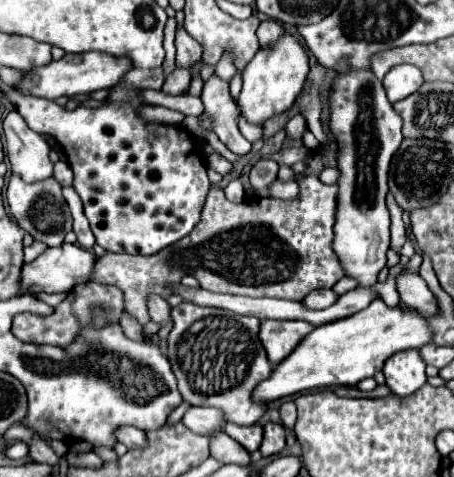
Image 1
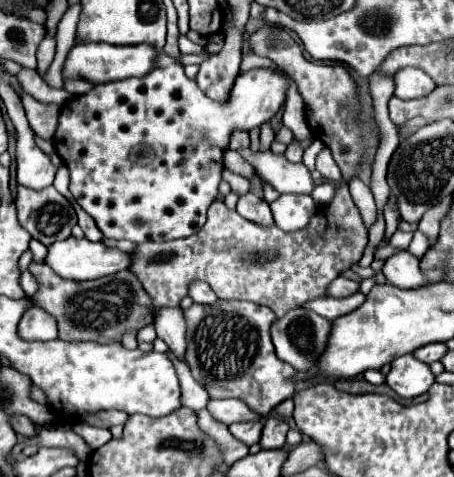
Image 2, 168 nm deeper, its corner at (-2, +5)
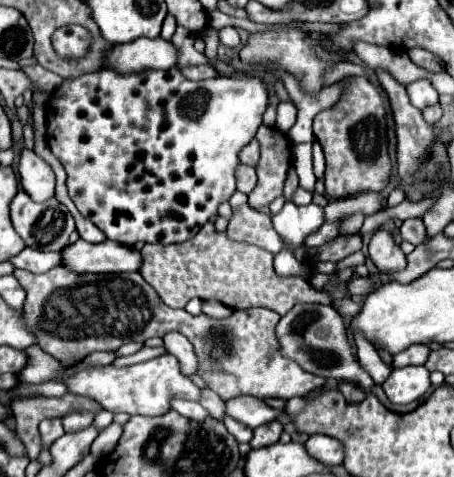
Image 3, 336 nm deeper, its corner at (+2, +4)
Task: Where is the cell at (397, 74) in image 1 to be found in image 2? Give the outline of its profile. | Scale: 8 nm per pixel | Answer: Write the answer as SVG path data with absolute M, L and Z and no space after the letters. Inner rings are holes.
M404 67L396 73L396 91L394 95L400 99L420 99L430 95L436 89L436 83L430 75L416 67Z

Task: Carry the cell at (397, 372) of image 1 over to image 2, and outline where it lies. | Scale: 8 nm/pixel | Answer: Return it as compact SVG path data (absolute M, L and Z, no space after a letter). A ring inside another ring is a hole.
M408 353L392 361L392 369L386 377L386 383L400 397L414 399L432 387L434 375L426 363L418 361L414 355Z

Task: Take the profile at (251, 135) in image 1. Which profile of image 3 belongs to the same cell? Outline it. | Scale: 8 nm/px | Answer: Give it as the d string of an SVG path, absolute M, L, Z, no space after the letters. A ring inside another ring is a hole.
M268 126L258 128L256 140L260 142L260 160L256 164L258 184L250 192L248 204L262 208L282 194L286 170L292 166L292 144L280 130Z

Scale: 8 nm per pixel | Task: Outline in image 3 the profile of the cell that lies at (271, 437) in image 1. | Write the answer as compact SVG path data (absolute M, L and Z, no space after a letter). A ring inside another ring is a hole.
M278 420L274 422L268 422L264 426L258 426L254 428L254 438L250 442L252 448L262 448L262 446L270 446L270 444L276 444L280 440L280 434L282 434L282 424Z

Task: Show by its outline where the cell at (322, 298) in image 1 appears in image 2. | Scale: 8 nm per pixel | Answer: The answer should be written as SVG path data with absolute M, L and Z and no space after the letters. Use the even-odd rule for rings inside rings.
M338 277L338 279L334 279L334 283L330 283L330 287L328 287L328 295L332 295L332 297L348 297L348 295L356 293L358 287L360 287L360 285L358 285L356 281Z

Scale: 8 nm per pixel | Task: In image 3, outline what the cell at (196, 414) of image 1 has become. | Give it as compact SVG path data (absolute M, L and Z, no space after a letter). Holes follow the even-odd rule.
M236 396L226 402L226 416L250 426L258 428L266 422L272 422L282 412L276 412L274 408L268 408L262 400L256 400L252 396Z

